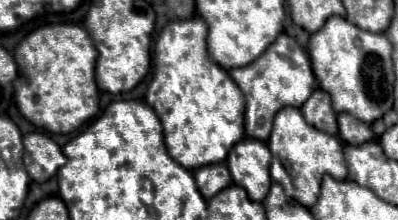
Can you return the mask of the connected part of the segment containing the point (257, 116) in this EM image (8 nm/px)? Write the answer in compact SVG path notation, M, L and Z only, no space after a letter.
M280 35L256 61L246 67L236 67L228 71L236 85L242 89L246 99L246 119L244 129L252 139L266 141L272 129L272 119L282 107L300 107L316 89L316 77L310 67L308 53L288 35Z

